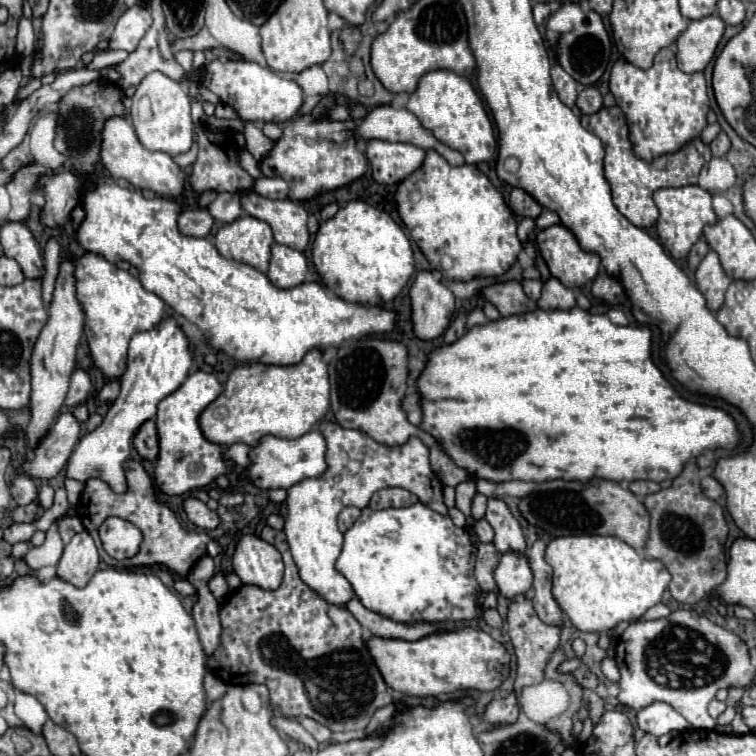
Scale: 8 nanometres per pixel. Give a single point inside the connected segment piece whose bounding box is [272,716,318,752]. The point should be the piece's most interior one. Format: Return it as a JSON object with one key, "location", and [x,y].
{"location":[289,726]}

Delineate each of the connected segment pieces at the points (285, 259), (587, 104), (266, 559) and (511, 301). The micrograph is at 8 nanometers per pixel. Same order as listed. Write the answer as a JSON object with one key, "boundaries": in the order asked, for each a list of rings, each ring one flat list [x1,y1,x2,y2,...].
{"boundaries":[[[282,244,272,246,272,260,268,278,278,288,294,288,304,282,308,272,306,256,298,250,292,250]],[[586,86,580,90,576,106,582,110,582,114,594,114,602,108,602,94,594,86]],[[242,536,232,558,232,568,242,584,254,584,262,590,276,590,282,584,282,556,258,536]],[[502,282,502,284,492,284,484,288,484,296,488,302,492,302,502,316,512,316,512,314,524,314,536,308,536,302,528,298,520,286,520,282]]]}

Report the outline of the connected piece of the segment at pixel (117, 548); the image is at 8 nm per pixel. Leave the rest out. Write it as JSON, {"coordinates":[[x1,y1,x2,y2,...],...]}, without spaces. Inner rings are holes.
{"coordinates":[[110,517,103,522,99,537,106,554,116,560,136,556,142,544,142,532,132,522,118,517]]}

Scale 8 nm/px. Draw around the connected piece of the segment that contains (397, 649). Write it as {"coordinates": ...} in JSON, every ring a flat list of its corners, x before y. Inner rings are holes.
{"coordinates":[[462,628,462,630,454,630,454,632,440,632,440,634,430,634,418,642,402,642,402,640,386,640,386,638,378,638,374,636,372,640,368,640,368,650,378,666,378,670,382,672,386,684,392,690,404,692,406,696,438,696,438,694,450,694,450,692,458,692,458,690,496,690,510,672,510,654,506,652,506,648,496,642,492,636,488,636,482,630,474,630,474,628]]}

